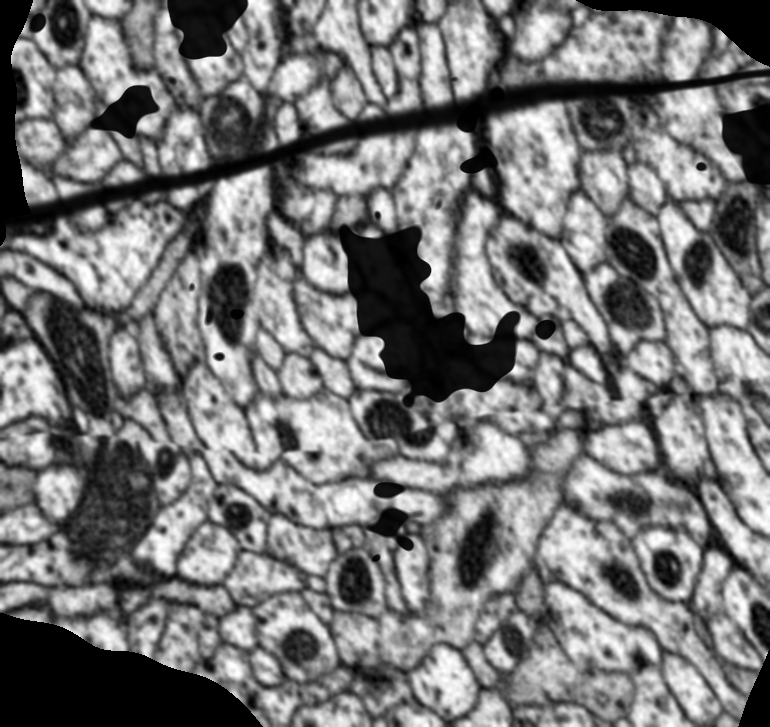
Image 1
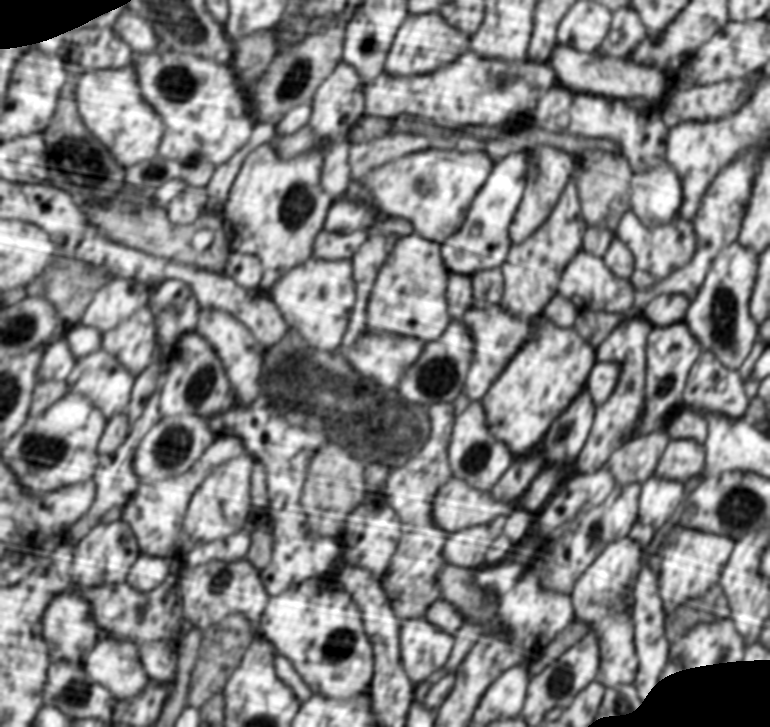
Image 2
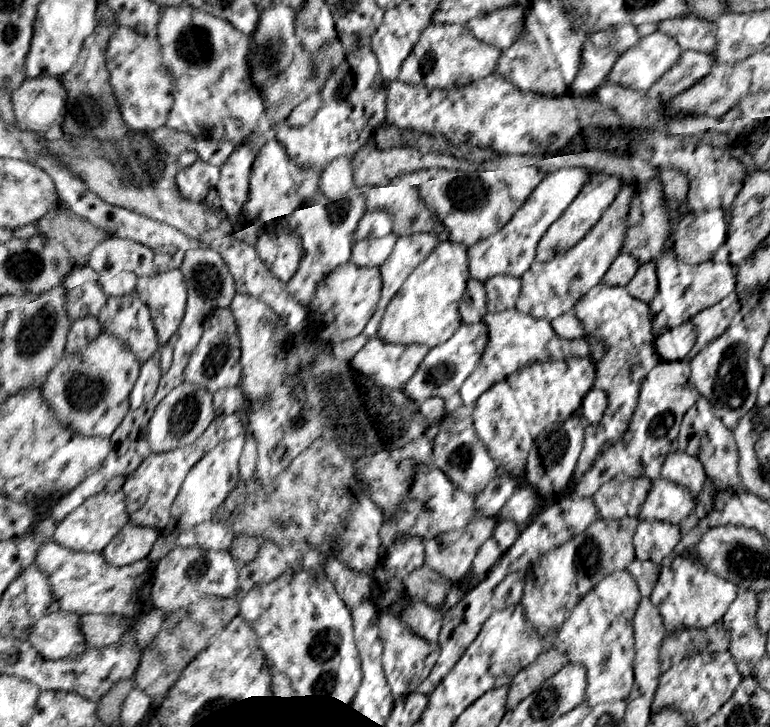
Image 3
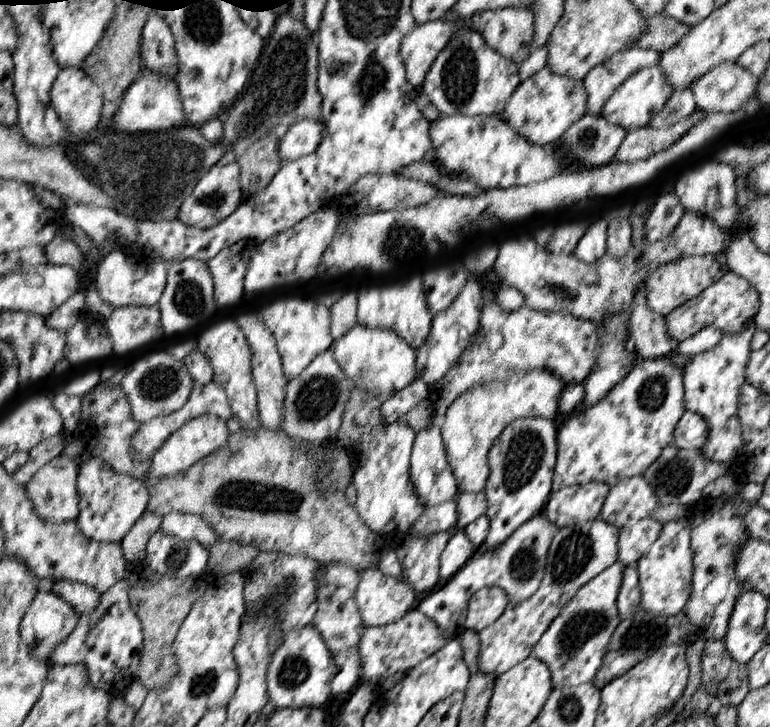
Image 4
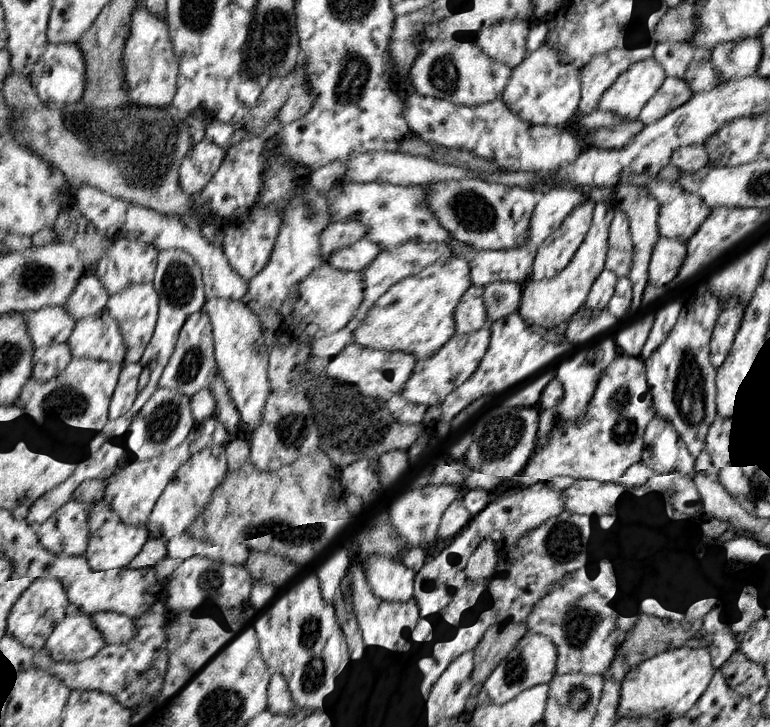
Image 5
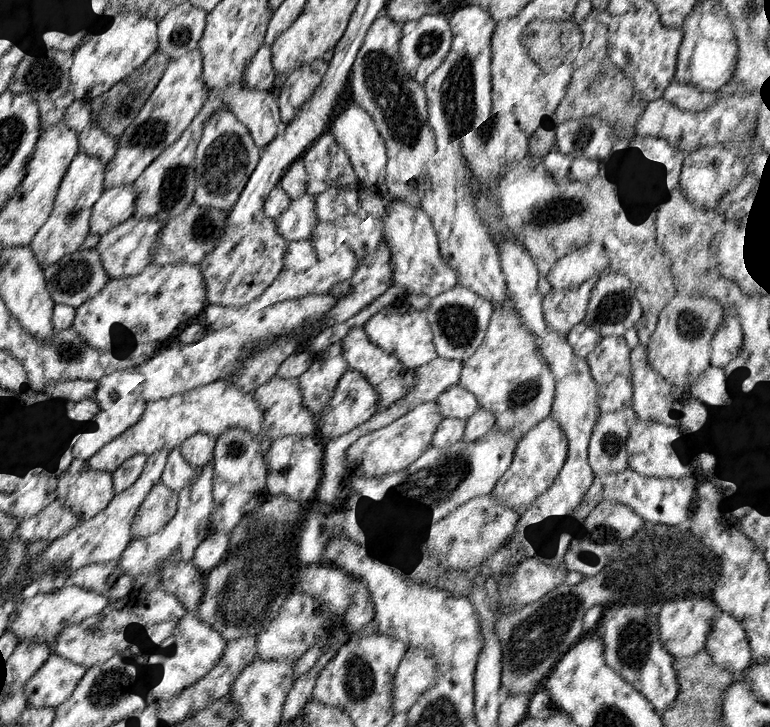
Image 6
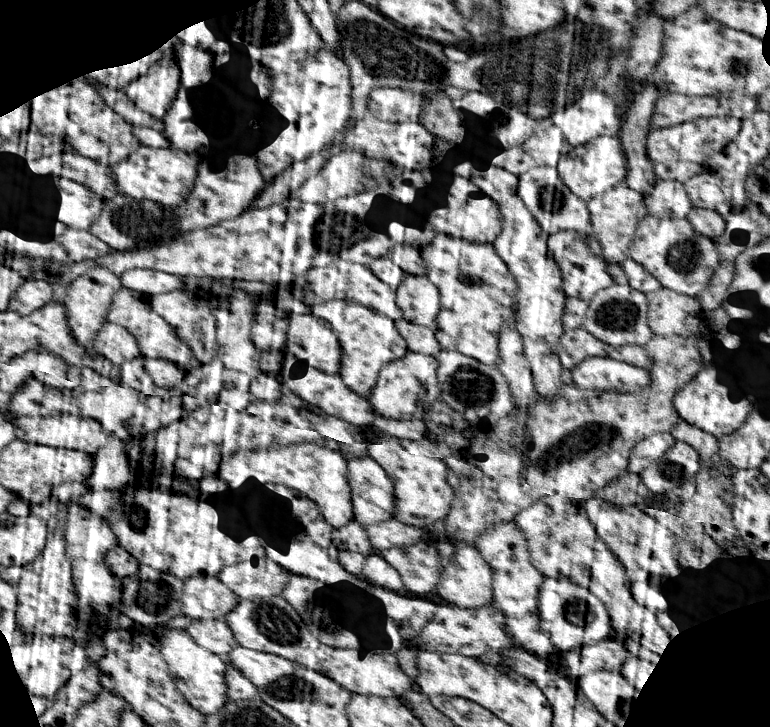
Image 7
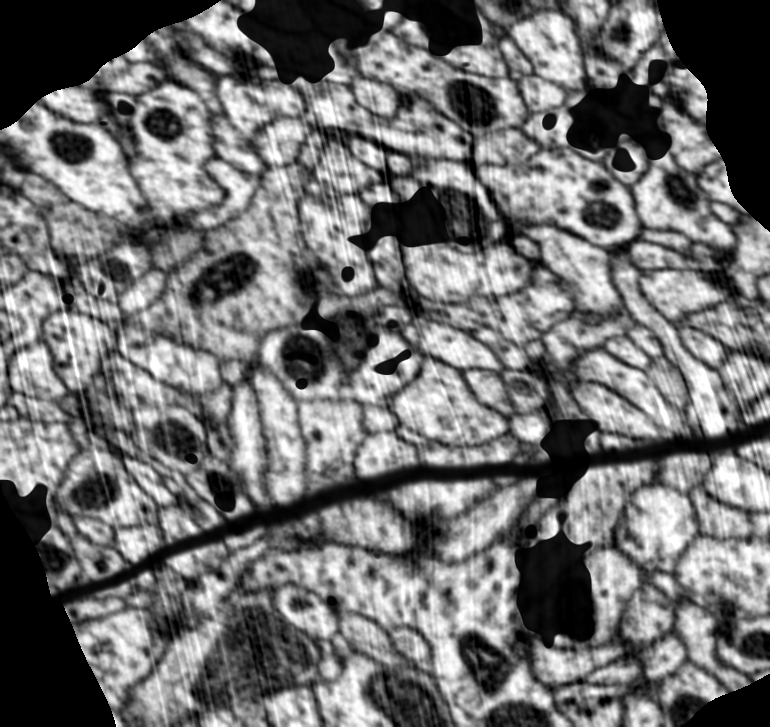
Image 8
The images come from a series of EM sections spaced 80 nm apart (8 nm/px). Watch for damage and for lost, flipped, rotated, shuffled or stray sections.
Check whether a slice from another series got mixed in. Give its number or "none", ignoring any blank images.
none

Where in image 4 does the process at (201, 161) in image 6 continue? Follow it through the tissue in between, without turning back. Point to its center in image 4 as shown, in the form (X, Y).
(519, 567)

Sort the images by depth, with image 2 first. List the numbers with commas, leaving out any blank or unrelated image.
2, 3, 5, 8, 4, 7, 1, 6

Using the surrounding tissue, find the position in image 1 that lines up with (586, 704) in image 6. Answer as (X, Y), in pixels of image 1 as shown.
(4, 378)

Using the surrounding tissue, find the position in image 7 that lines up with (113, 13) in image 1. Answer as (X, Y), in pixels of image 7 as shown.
(28, 116)

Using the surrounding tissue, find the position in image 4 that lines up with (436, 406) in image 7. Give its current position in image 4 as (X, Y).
(364, 397)

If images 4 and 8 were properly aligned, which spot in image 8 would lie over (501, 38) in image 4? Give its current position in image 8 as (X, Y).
(633, 623)

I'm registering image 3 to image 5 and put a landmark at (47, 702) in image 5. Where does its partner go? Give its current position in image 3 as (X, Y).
(21, 702)

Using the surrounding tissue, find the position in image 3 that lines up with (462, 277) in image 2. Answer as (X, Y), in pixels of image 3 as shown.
(480, 284)

